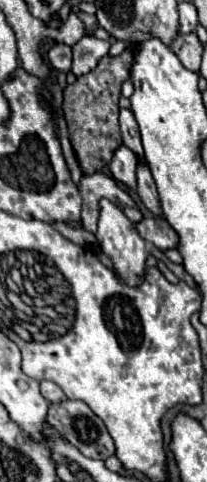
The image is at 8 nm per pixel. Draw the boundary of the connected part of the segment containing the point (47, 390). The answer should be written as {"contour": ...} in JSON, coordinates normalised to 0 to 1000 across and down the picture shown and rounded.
{"contour":[[[198,790],[198,820],[237,832],[237,836],[295,836],[295,832],[324,832],[314,815],[295,811],[285,799],[246,795],[246,790]]]}

